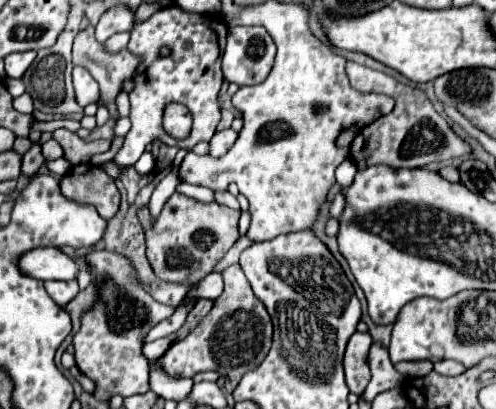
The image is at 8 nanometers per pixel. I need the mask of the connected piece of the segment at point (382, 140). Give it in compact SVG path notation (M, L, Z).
M348 62L346 74L350 78L350 86L360 92L378 92L392 96L396 100L396 106L390 114L378 118L370 126L362 128L358 136L352 142L350 156L356 162L358 168L366 168L370 164L386 164L392 168L422 168L428 164L438 164L442 160L458 158L464 154L470 154L472 148L466 140L462 140L448 122L434 110L426 94L418 88L410 88L406 84L396 82L392 76L370 70L362 64Z

